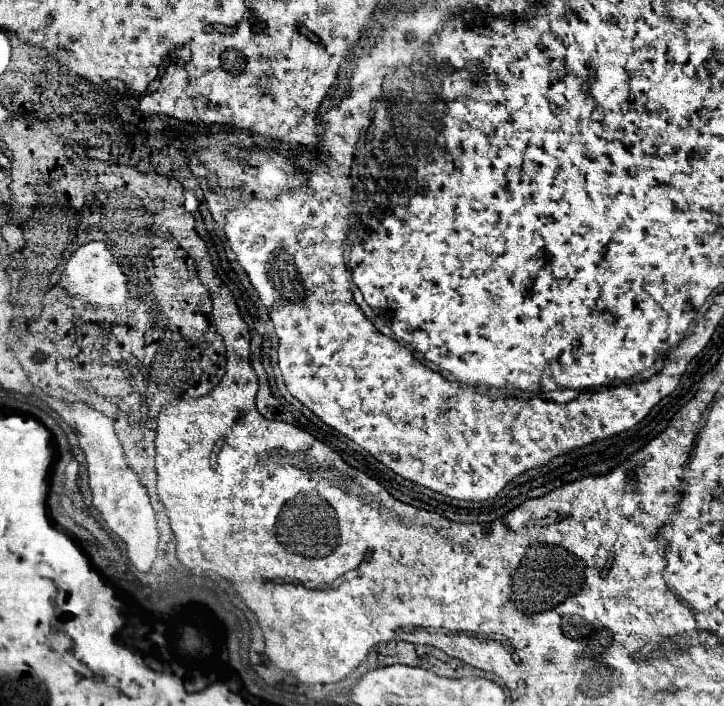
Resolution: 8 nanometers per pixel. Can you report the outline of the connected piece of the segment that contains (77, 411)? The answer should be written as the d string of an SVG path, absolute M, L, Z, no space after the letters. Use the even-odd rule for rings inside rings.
M51 399L51 409L61 415L61 419L71 425L77 433L79 447L85 455L89 489L93 495L93 507L101 513L105 525L119 535L127 545L127 557L135 565L137 571L149 571L155 561L157 551L157 527L155 527L155 511L149 503L147 489L139 483L137 475L127 467L123 447L113 431L113 421L91 409L83 403L67 403L61 399Z

